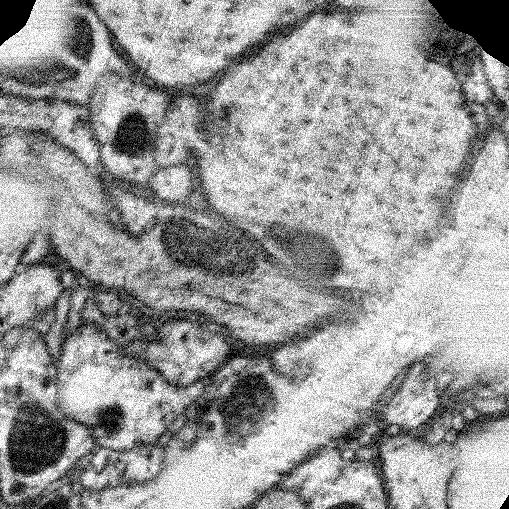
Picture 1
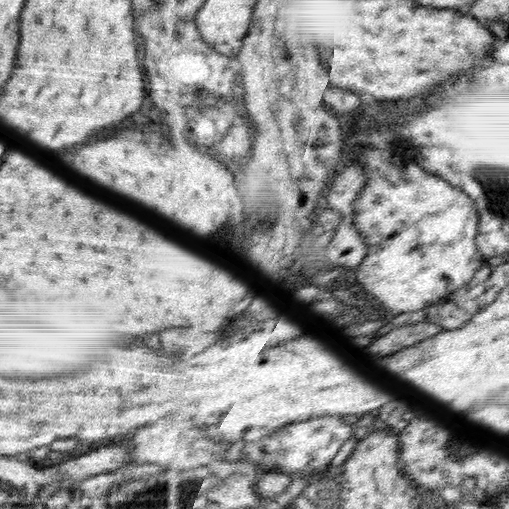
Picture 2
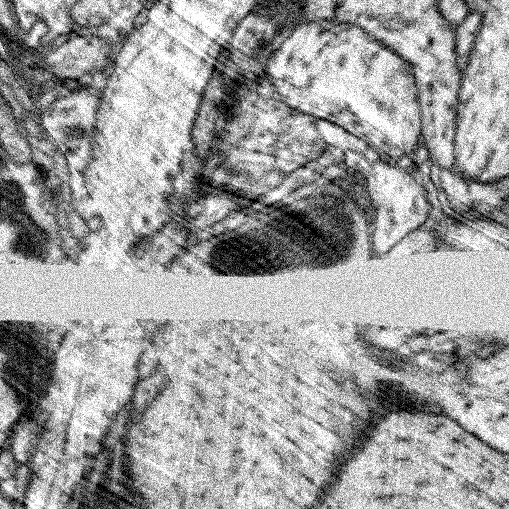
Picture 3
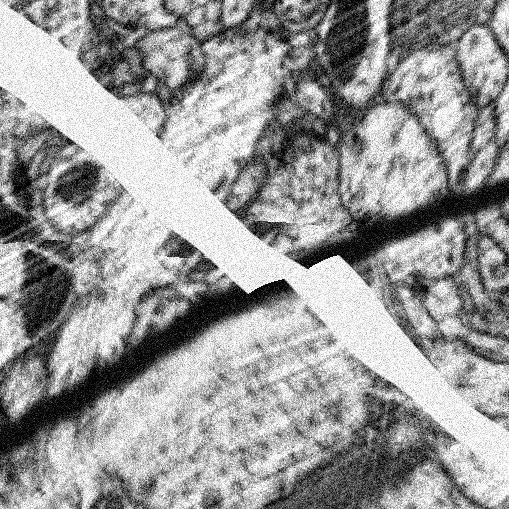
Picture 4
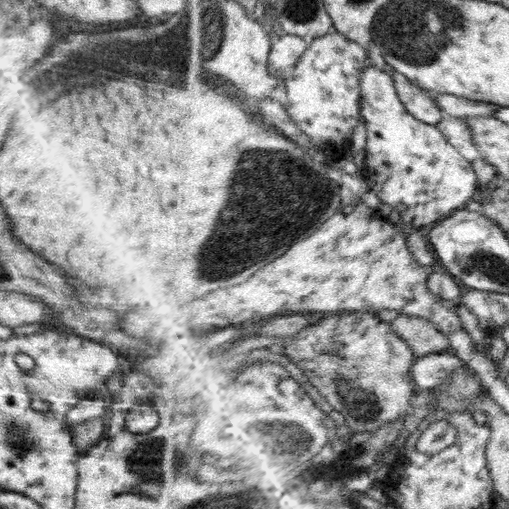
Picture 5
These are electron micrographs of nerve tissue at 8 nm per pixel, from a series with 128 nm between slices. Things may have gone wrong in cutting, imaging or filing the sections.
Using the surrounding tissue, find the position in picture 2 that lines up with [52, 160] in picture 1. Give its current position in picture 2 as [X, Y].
[259, 34]

